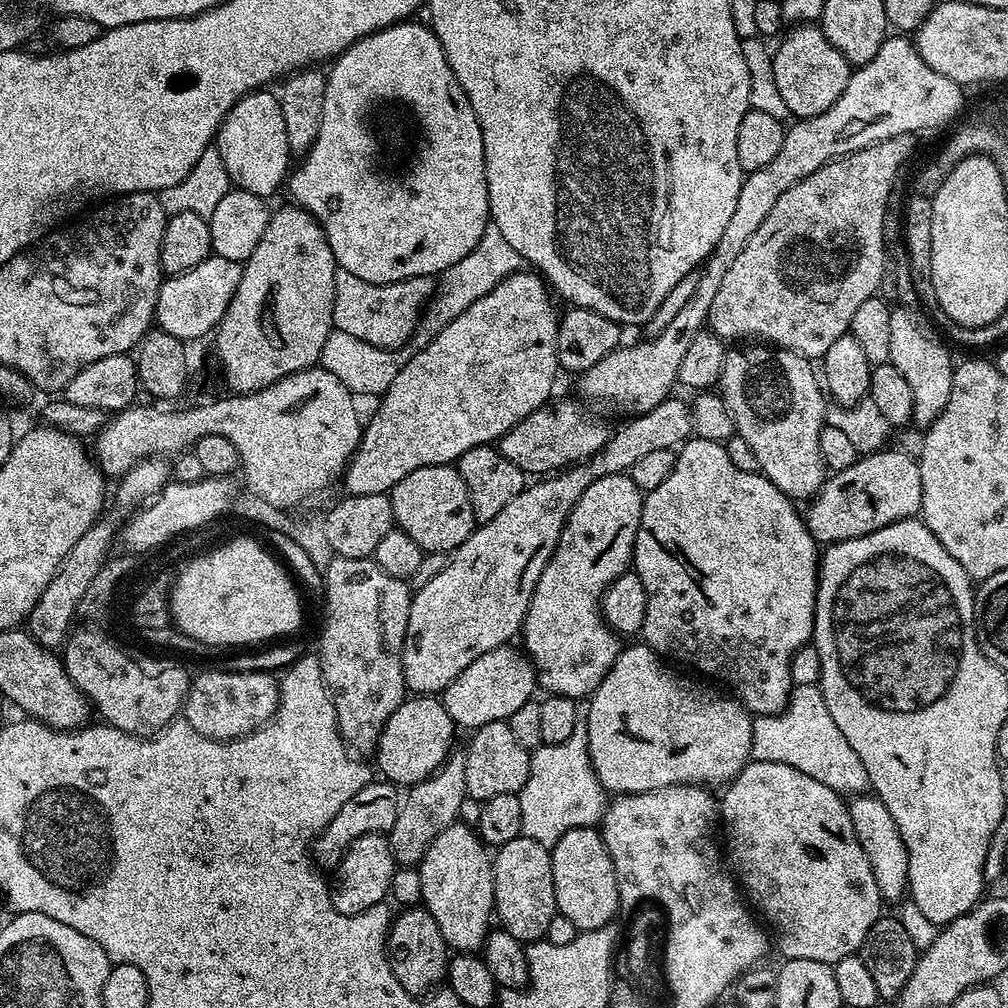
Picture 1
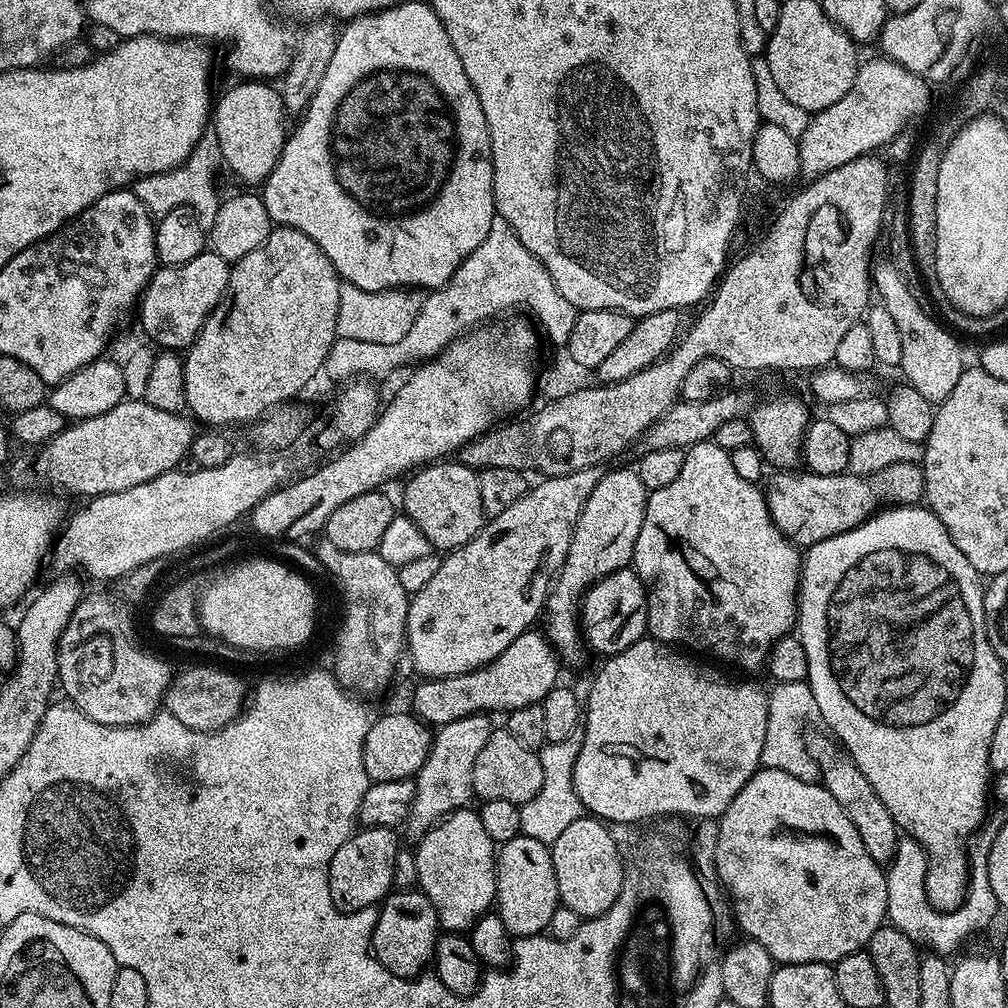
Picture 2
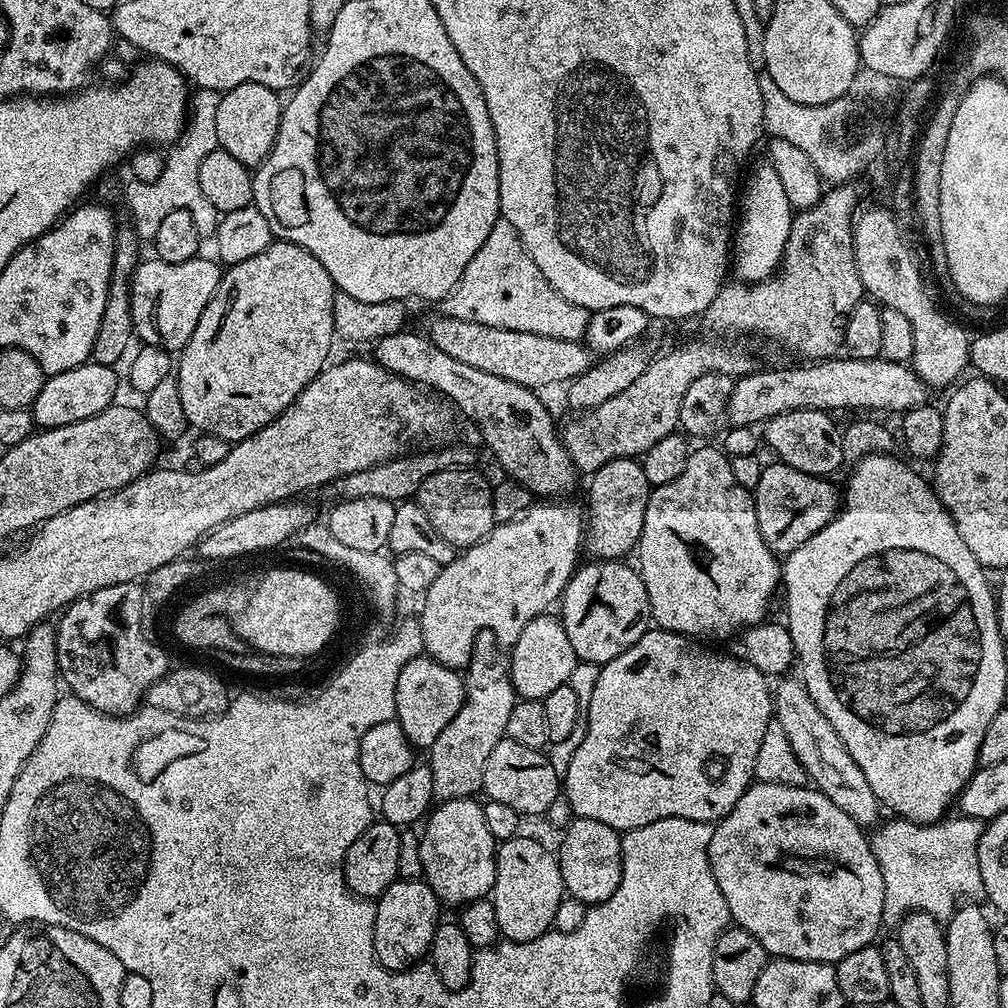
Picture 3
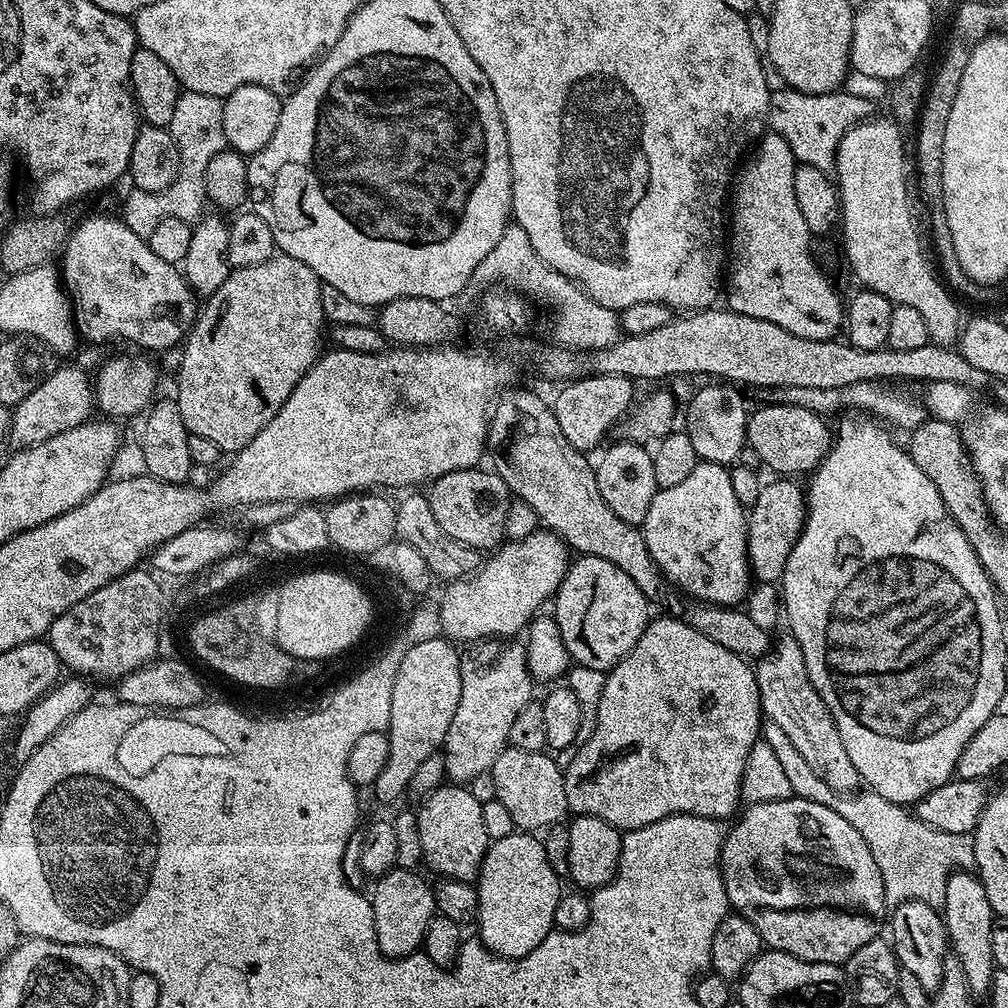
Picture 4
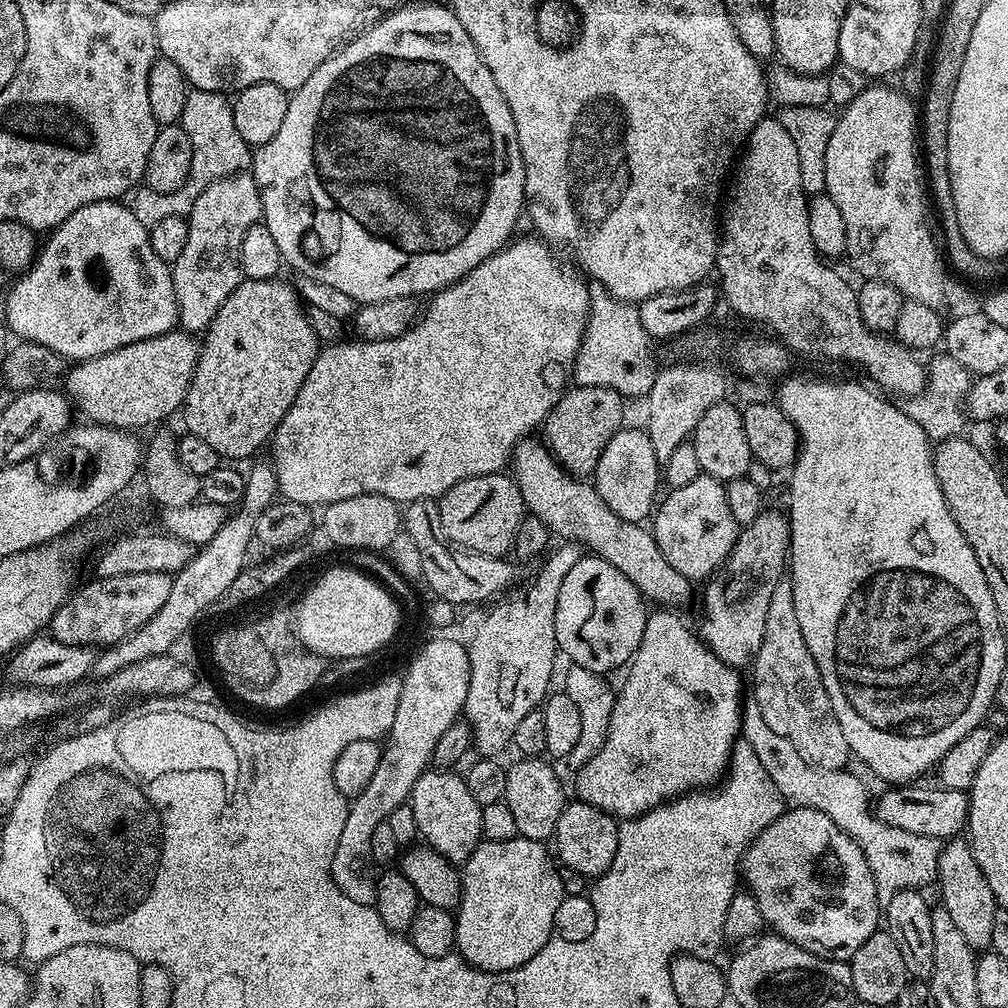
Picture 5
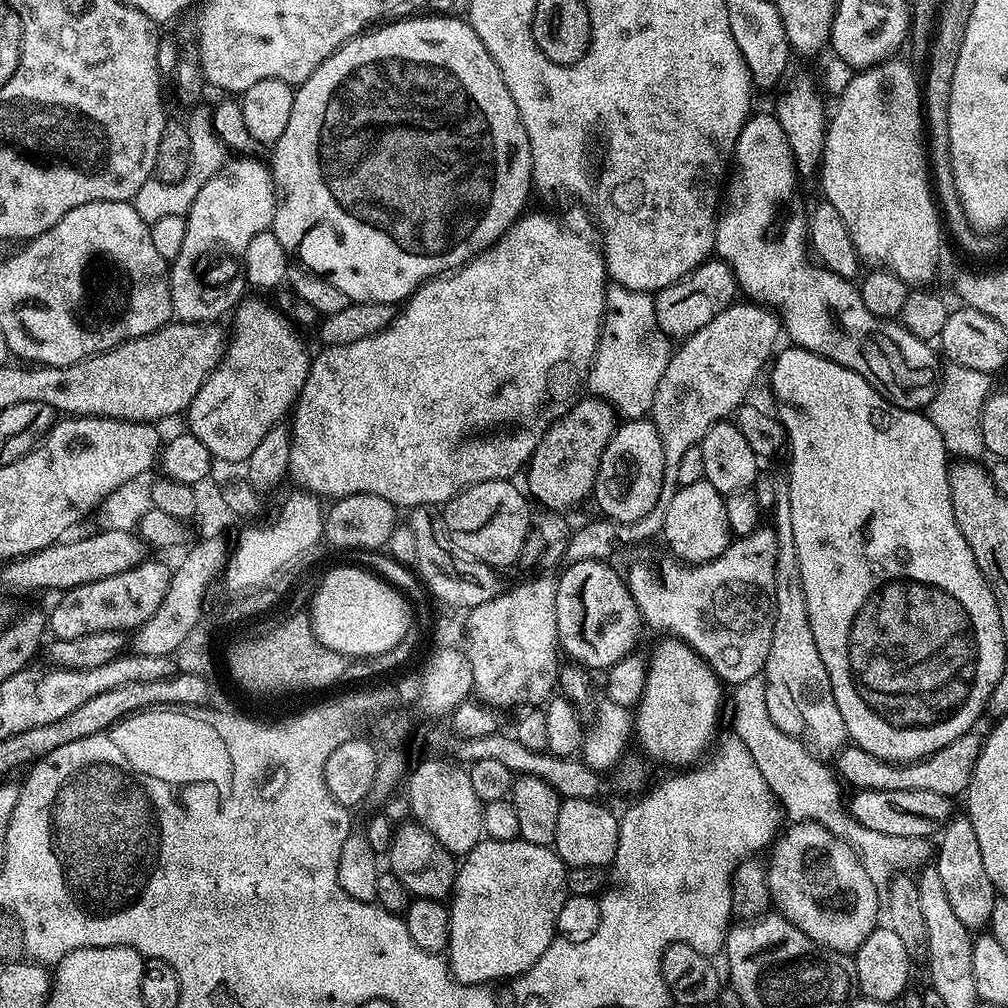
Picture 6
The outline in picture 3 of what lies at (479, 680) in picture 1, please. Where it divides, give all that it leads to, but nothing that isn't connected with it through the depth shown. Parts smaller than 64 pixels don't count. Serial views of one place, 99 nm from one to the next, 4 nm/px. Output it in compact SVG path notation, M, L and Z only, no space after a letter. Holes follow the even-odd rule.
M550 612L531 619L510 648L512 685L517 695L525 700L544 699L558 686L569 683L577 663L574 648L566 635L564 624L557 615ZM421 654L400 668L395 719L407 734L413 749L428 750L438 734L450 726L450 718L462 710L465 699L464 676L457 669L442 666L431 656Z

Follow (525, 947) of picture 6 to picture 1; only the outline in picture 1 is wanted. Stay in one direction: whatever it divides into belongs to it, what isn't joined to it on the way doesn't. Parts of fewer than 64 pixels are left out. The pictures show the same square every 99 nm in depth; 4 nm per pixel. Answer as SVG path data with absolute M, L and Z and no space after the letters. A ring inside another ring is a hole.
M523 834L515 836L510 842L499 845L492 860L492 877L496 895L495 915L502 923L503 931L514 934L522 942L544 940L546 926L550 918L557 916L554 898L554 874L552 873L552 854L545 845L534 842Z

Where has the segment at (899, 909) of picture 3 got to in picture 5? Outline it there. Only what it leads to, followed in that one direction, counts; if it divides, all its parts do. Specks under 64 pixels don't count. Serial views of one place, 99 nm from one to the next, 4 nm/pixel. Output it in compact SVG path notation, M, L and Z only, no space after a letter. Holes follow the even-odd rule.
M754 698L745 699L742 704L742 739L744 739L746 742L750 742L750 746L754 746L754 754L758 754L758 758L762 762L762 766L766 766L766 774L770 774L770 778L774 778L774 786L778 786L778 794L782 794L782 798L784 799L785 805L791 806L793 808L813 808L814 810L822 810L822 814L826 814L826 818L830 818L830 822L834 822L834 826L838 826L846 834L850 834L850 838L854 838L854 842L858 842L858 846L866 854L866 862L870 866L870 874L874 874L874 886L876 887L876 893L878 894L878 902L882 906L888 904L890 902L890 898L894 898L894 894L898 894L902 890L906 890L907 888L915 888L917 890L920 890L925 887L923 884L928 884L931 882L931 880L933 883L933 881L937 879L936 871L938 870L938 858L940 857L940 849L942 847L941 841L935 840L934 838L926 838L926 834L910 834L907 830L898 830L896 826L890 826L888 823L885 822L885 820L879 820L878 817L876 817L875 811L873 811L873 809L870 807L870 800L868 804L867 786L864 785L863 782L860 781L854 773L852 773L852 770L841 770L839 772L823 772L822 770L818 770L817 768L811 768L809 764L806 763L806 761L804 761L803 758L798 754L798 750L794 750L794 746L789 742L789 740L786 739L786 737L784 737L782 734L774 734L774 730L770 730L770 726L766 726L766 718L762 718L762 714L758 710L758 702Z

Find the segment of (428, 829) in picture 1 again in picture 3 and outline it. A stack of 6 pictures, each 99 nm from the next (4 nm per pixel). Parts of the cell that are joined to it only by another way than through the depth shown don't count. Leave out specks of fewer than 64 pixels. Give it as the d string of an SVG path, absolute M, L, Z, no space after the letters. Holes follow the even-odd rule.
M491 639L477 640L464 676L464 691L466 699L462 710L450 718L450 726L438 734L426 757L434 780L433 797L440 802L472 798L482 789L482 770L486 770L486 758L490 758L490 750L505 739L506 722L518 699L512 685L509 653Z

